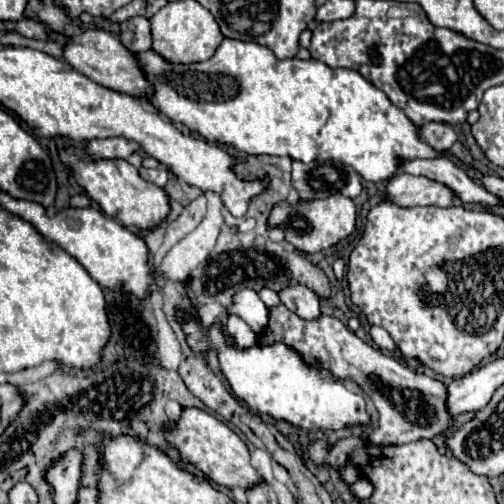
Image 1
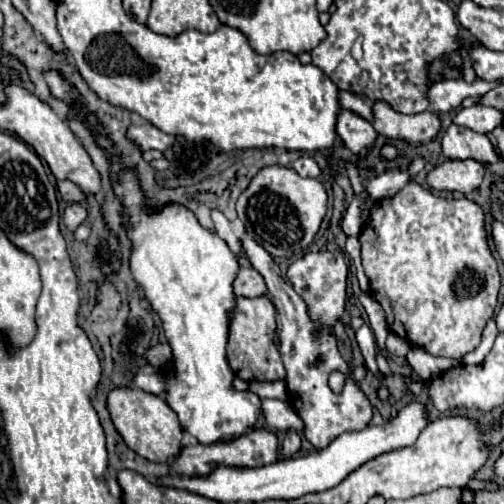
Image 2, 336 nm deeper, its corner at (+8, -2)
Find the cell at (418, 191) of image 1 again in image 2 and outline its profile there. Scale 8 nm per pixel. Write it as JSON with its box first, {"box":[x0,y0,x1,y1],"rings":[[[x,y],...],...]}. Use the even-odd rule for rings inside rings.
{"box":[428,160,484,192],"rings":[[[446,160],[428,174],[428,184],[436,190],[448,192],[472,192],[480,186],[484,176],[484,164],[478,160]]]}

